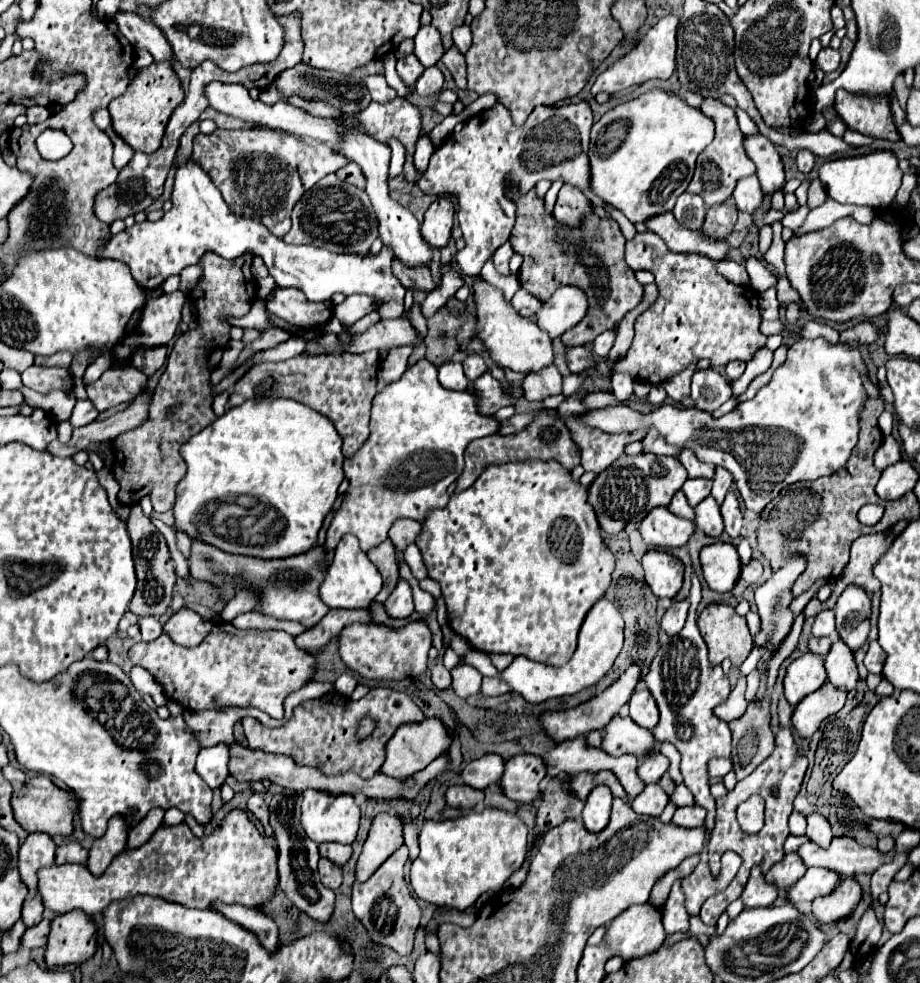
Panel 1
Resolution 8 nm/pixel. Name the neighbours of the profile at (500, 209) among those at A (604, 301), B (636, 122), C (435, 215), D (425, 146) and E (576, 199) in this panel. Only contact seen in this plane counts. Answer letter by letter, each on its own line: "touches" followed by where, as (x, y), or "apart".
A: touches (516, 206)
B: touches (591, 184)
C: touches (447, 193)
D: touches (429, 159)
E: touches (580, 190)

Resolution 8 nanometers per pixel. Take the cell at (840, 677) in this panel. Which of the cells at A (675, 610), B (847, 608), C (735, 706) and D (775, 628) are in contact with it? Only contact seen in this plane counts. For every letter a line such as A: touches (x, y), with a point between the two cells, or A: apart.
A: apart
B: touches (846, 644)
C: apart
D: apart

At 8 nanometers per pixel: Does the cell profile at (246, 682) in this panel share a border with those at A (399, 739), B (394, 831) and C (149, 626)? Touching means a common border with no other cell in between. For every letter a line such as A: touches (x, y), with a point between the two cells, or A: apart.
A: apart
B: apart
C: touches (151, 640)

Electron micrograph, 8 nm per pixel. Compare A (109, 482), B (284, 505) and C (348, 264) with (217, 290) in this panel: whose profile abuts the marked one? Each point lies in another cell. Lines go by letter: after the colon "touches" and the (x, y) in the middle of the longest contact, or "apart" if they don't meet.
A: touches (119, 486)
B: touches (185, 460)
C: touches (215, 253)

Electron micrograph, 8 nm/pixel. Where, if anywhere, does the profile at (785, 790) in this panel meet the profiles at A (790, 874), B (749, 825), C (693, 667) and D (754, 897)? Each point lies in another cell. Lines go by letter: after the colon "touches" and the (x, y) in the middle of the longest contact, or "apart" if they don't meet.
A: touches (775, 863)
B: touches (764, 814)
C: touches (714, 818)
D: touches (749, 876)

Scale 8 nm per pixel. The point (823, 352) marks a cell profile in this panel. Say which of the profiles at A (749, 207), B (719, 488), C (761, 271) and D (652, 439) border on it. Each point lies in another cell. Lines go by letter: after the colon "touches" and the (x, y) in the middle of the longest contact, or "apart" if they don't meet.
A: apart
B: touches (729, 473)
C: apart
D: touches (664, 439)

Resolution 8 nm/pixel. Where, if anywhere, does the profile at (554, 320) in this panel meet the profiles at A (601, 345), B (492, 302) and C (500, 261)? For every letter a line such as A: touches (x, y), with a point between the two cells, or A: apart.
A: apart
B: touches (542, 329)
C: apart

